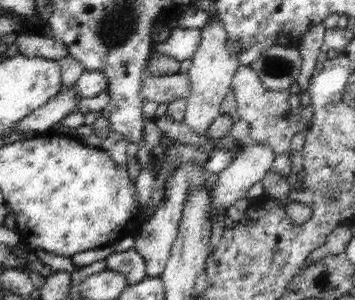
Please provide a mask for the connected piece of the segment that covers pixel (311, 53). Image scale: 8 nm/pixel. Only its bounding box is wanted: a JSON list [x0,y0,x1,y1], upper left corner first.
[296,23,326,94]

